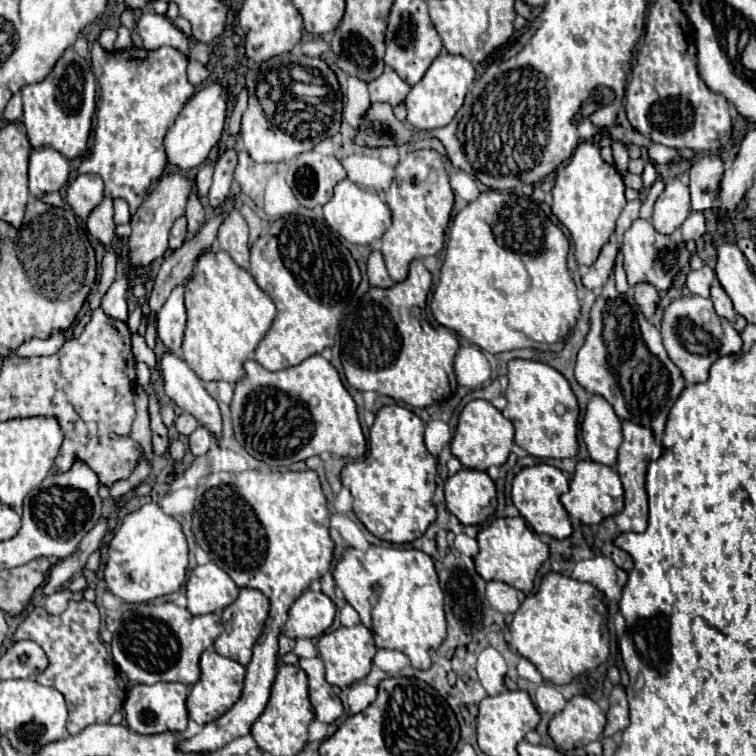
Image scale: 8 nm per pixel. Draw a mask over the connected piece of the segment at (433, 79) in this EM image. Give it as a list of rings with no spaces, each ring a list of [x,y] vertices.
[[[441,53],[431,67],[427,69],[427,73],[423,75],[423,81],[415,83],[405,99],[405,107],[407,107],[407,121],[415,127],[415,129],[437,129],[447,125],[455,113],[461,109],[465,95],[471,91],[473,87],[473,79],[475,79],[475,69],[471,65],[471,61],[467,61],[461,55],[449,55],[449,53]]]

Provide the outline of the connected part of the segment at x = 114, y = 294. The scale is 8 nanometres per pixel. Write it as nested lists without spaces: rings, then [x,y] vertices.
[[[117,279],[109,291],[103,295],[101,299],[101,307],[103,311],[111,317],[111,319],[119,319],[119,321],[127,321],[127,289],[129,289],[129,279]]]

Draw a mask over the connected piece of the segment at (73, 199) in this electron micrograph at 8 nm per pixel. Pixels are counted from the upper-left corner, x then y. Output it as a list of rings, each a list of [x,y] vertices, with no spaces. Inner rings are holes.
[[[79,175],[67,187],[67,203],[77,217],[87,219],[89,213],[103,201],[103,181],[95,175]]]

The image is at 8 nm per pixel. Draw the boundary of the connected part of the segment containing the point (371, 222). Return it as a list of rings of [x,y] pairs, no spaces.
[[[345,179],[339,185],[335,185],[333,197],[329,203],[323,205],[325,219],[333,231],[337,231],[341,237],[345,237],[349,243],[355,245],[369,245],[383,237],[383,233],[391,227],[391,211],[385,201],[373,191],[365,191],[357,187],[353,181]]]

